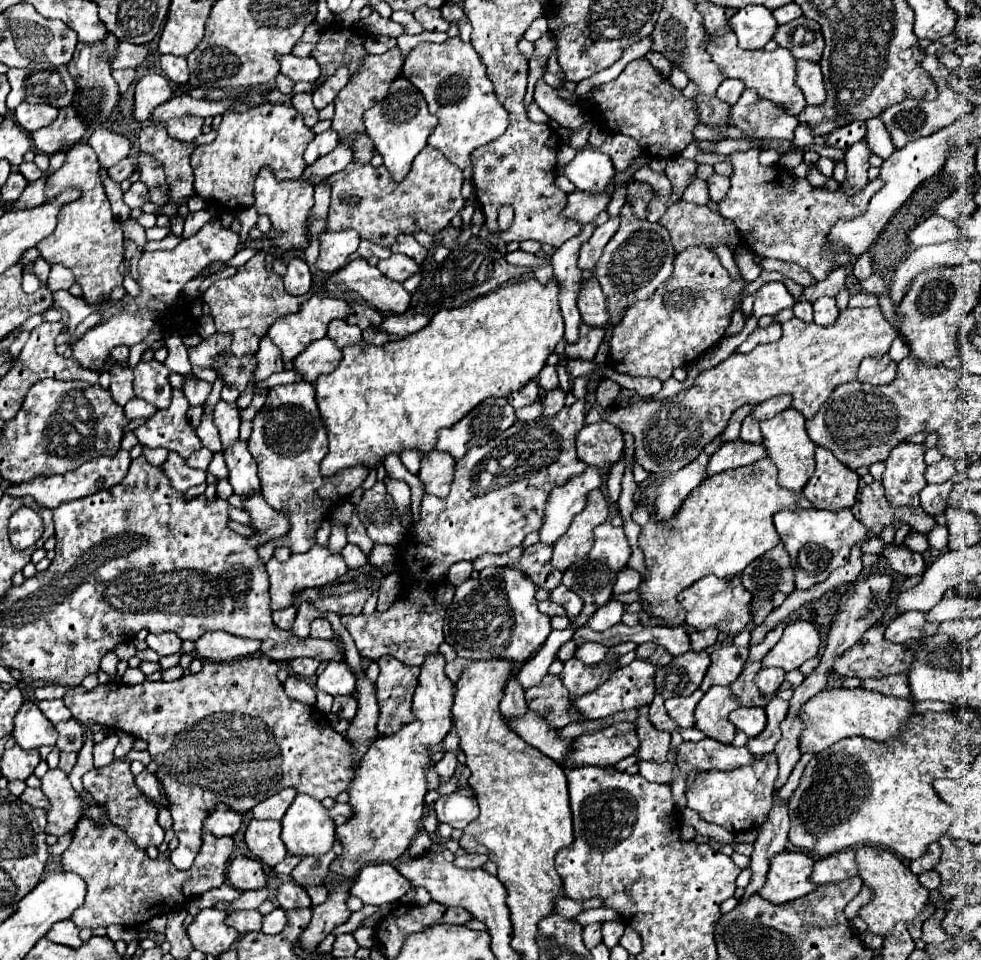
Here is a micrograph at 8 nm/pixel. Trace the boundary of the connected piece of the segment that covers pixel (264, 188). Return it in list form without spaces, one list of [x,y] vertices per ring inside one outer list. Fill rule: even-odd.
[[[263,168],[255,180],[255,210],[259,214],[265,214],[271,220],[271,228],[275,232],[281,232],[279,238],[273,240],[275,246],[275,258],[283,258],[289,250],[305,250],[307,238],[305,238],[305,220],[309,210],[313,208],[313,186],[301,186],[301,180],[289,180],[289,182],[277,182],[273,178],[273,172],[269,168]]]

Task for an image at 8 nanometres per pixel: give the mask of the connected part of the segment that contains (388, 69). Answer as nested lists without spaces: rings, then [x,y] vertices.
[[[391,48],[391,50],[387,50],[385,54],[379,54],[379,56],[371,54],[371,56],[365,58],[363,70],[359,74],[351,76],[347,86],[335,98],[335,102],[333,102],[335,104],[335,116],[333,116],[331,128],[337,132],[339,140],[345,140],[347,136],[357,134],[357,140],[353,142],[353,162],[359,162],[359,164],[369,164],[371,162],[371,158],[375,154],[375,146],[373,146],[371,138],[365,134],[361,116],[363,116],[365,110],[369,110],[371,106],[375,106],[377,102],[381,102],[387,96],[389,84],[395,80],[401,66],[403,66],[403,56],[401,56],[399,48]]]

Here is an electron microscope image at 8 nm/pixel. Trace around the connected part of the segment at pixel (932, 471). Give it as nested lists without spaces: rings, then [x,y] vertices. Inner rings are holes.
[[[941,458],[939,464],[933,464],[933,466],[927,466],[925,470],[925,480],[929,484],[941,484],[945,480],[951,480],[951,476],[957,474],[955,466],[953,466],[953,460],[951,458]]]

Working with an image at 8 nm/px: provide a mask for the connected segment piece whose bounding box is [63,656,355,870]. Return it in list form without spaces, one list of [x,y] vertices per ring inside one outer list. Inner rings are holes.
[[[247,656],[221,664],[205,662],[199,674],[189,674],[173,682],[141,682],[135,686],[109,682],[99,684],[95,690],[79,686],[67,690],[63,696],[75,720],[123,730],[149,744],[147,750],[159,764],[157,778],[165,786],[171,802],[173,830],[179,838],[179,846],[171,852],[171,862],[179,870],[187,870],[193,864],[201,848],[203,820],[219,802],[233,810],[249,812],[255,804],[289,786],[315,800],[323,800],[327,796],[339,796],[353,780],[355,750],[351,742],[331,728],[323,712],[291,700],[277,680],[277,670],[277,662],[265,656]]]

